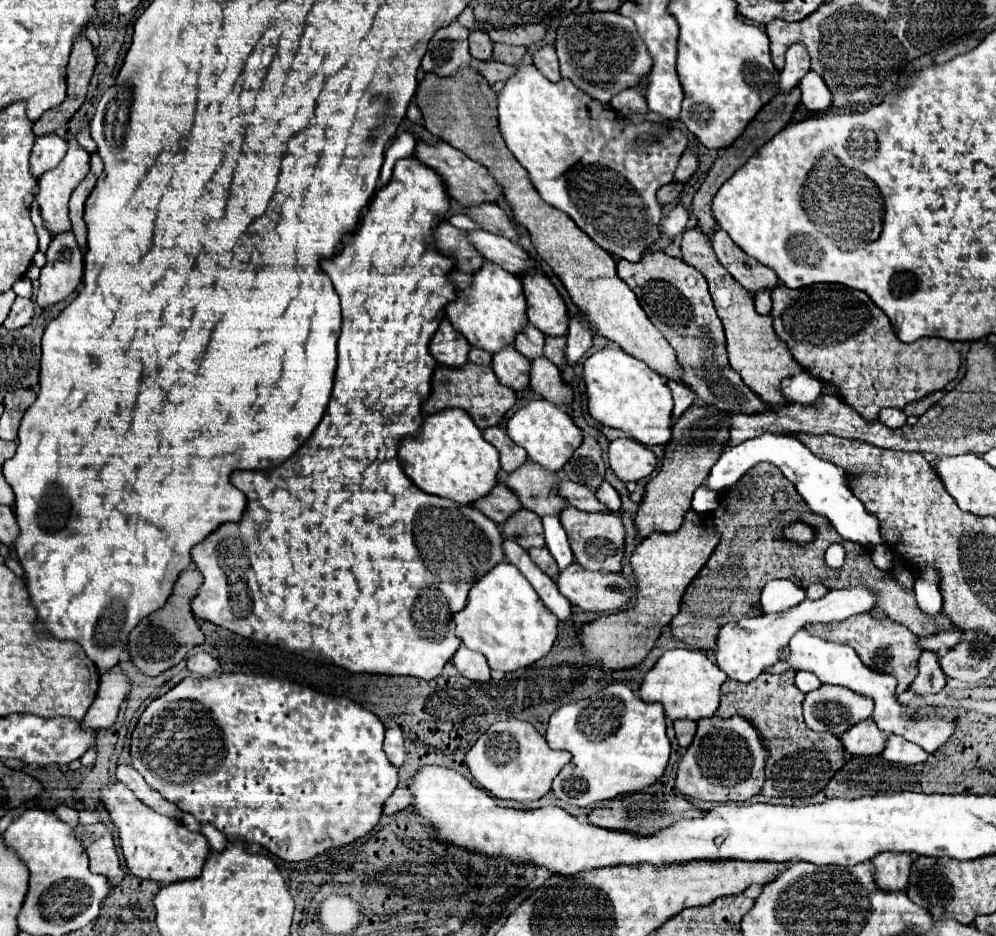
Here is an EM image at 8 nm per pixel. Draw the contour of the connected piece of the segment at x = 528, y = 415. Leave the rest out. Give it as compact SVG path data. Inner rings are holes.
M544 398L528 402L514 416L510 416L506 422L506 432L518 446L528 452L530 460L540 464L548 472L558 472L568 462L572 452L582 444L582 432L572 422L572 418Z

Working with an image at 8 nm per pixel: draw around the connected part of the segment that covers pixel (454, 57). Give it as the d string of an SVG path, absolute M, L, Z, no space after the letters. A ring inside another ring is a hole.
M456 20L432 36L428 52L422 60L422 70L440 78L450 78L470 64L472 56L468 52L468 28L460 26Z

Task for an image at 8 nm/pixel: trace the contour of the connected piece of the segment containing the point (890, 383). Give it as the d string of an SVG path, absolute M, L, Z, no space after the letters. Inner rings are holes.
M778 284L770 296L770 314L778 338L806 372L818 380L836 382L844 402L866 420L876 420L882 408L904 408L908 402L942 390L958 374L960 352L952 342L944 338L918 338L912 344L900 342L888 316L860 290L844 284L812 284L790 290Z

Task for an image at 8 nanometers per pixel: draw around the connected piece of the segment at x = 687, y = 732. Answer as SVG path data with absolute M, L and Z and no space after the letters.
M676 720L674 722L674 730L676 730L676 740L680 746L688 746L696 734L696 722L692 720Z

